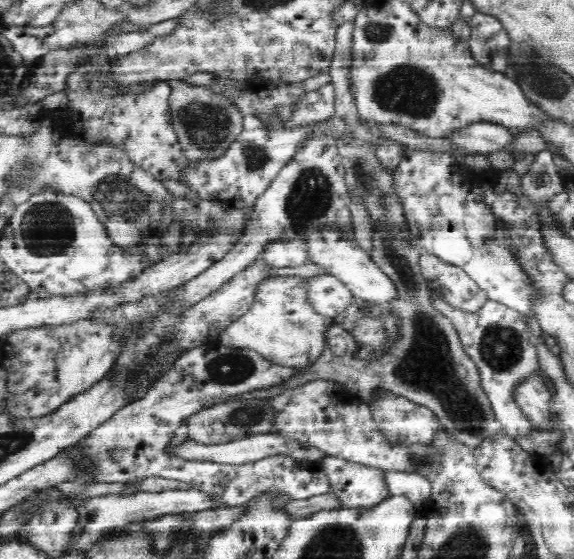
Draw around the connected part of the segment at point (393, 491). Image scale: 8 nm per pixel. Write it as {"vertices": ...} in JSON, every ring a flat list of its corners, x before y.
{"vertices":[[387,471,386,477,390,495,407,498,418,510,431,500,433,492,428,477,395,471]]}

